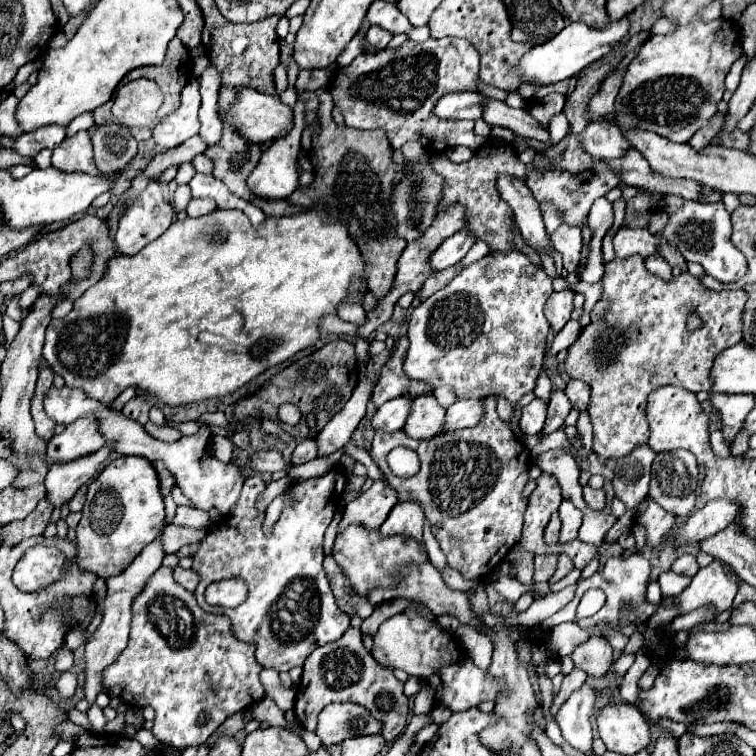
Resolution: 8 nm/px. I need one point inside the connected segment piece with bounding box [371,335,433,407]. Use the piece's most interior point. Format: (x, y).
(393, 383)

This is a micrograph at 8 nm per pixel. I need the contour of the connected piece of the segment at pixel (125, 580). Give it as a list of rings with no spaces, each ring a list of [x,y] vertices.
[[[157,537],[153,543],[149,543],[139,553],[139,557],[123,573],[109,577],[105,581],[107,583],[107,599],[103,605],[103,621],[85,645],[85,685],[83,685],[83,691],[85,691],[85,699],[89,703],[93,703],[99,693],[107,693],[107,687],[103,685],[103,671],[119,657],[119,651],[123,651],[127,647],[129,623],[131,623],[131,603],[133,603],[135,595],[139,595],[139,591],[143,589],[143,583],[161,567],[163,557],[165,557],[165,553],[161,547],[161,539]]]

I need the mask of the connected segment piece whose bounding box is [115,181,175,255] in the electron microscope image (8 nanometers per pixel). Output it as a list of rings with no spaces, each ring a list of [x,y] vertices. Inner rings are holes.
[[[149,181],[145,191],[121,215],[115,233],[117,251],[123,255],[139,253],[147,243],[155,241],[173,223],[173,205],[163,199],[159,181]]]

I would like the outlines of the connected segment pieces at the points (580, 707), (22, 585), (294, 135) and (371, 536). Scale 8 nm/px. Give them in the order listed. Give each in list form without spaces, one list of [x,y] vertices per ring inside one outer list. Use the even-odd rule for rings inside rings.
[[[583,685],[579,691],[575,691],[557,713],[557,723],[565,741],[581,755],[593,755],[593,715],[595,691],[589,685]]]
[[[31,547],[27,555],[17,563],[13,583],[23,591],[37,591],[59,579],[65,569],[65,557],[51,547]]]
[[[297,101],[295,105],[295,127],[291,129],[291,133],[281,139],[281,141],[275,141],[269,149],[263,151],[263,157],[259,161],[259,165],[255,167],[255,171],[249,175],[249,187],[251,191],[259,193],[259,197],[265,197],[265,199],[287,199],[297,187],[299,187],[299,167],[297,167],[297,155],[301,151],[301,145],[299,145],[299,139],[301,139],[301,133],[305,129],[305,119],[303,119],[303,103]]]
[[[359,525],[347,527],[347,531],[343,531],[337,537],[331,555],[335,557],[339,567],[345,571],[347,579],[351,581],[353,589],[359,595],[367,595],[367,591],[371,591],[375,585],[393,585],[399,579],[395,575],[395,571],[405,567],[407,563],[427,561],[427,553],[419,547],[417,541],[405,539],[405,537],[397,537],[397,535],[395,537],[387,537],[383,541],[377,531],[369,531],[369,529],[359,527]]]

